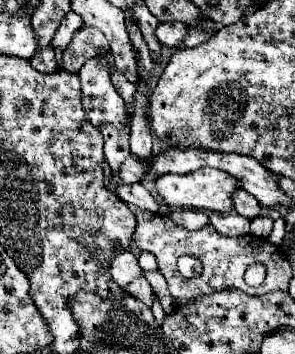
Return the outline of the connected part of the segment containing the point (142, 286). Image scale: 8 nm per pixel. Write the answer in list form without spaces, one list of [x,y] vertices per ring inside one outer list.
[[[138,277],[134,283],[130,283],[130,285],[126,287],[126,291],[128,291],[134,299],[142,301],[146,307],[152,307],[152,303],[154,303],[154,293],[152,293],[150,283],[148,283],[144,277]]]

